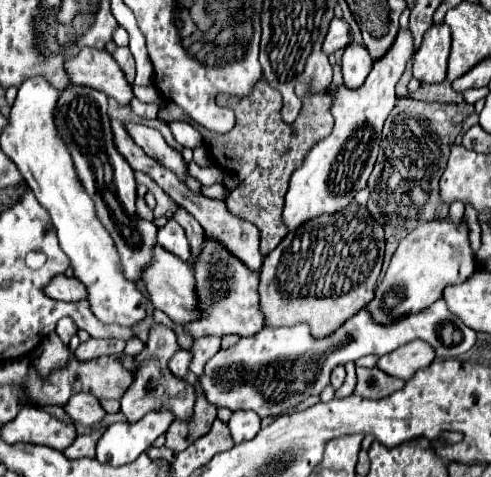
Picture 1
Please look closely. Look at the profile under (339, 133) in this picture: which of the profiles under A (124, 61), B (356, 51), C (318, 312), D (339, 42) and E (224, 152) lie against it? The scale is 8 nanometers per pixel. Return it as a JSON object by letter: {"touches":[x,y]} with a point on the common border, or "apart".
{"A":"apart","B":{"touches":[362,82]},"C":{"touches":[321,214]},"D":"apart","E":{"touches":[298,165]}}

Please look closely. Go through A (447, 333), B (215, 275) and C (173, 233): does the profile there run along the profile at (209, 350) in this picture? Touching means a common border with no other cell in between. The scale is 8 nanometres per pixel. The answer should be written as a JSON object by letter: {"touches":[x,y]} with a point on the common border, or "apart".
{"A":{"touches":[208,360]},"B":{"touches":[208,335]},"C":"apart"}

